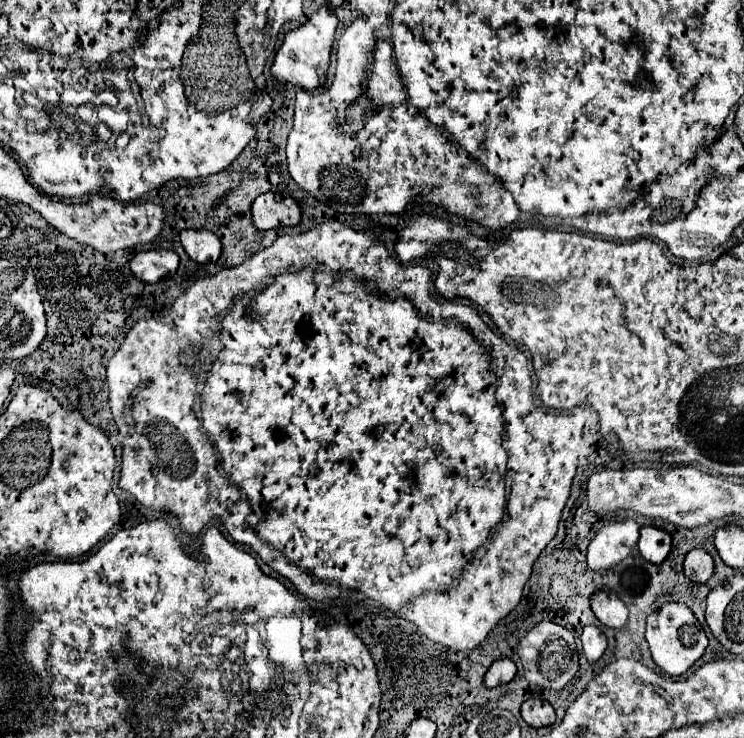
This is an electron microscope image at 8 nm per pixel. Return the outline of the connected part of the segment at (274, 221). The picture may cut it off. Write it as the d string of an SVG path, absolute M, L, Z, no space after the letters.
M265 192L253 202L253 222L259 230L297 226L301 222L301 208L293 196Z

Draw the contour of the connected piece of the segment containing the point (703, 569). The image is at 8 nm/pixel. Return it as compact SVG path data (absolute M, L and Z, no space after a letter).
M695 548L685 556L683 572L695 584L707 582L709 576L713 574L713 558L703 548Z

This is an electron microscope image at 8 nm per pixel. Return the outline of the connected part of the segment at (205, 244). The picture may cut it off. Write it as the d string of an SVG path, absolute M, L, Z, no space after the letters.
M183 230L181 244L189 258L199 264L217 262L217 258L221 256L221 242L209 230Z

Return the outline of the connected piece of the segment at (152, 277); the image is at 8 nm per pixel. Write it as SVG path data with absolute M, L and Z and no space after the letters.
M149 250L149 252L139 252L131 262L129 262L133 274L149 284L159 282L163 276L175 274L179 266L179 256L171 250Z

